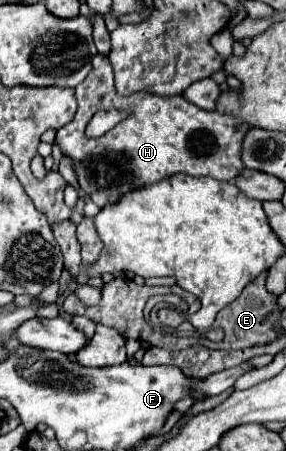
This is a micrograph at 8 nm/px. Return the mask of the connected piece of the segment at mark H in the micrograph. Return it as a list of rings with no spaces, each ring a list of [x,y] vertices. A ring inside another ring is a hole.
[[[97,54],[93,58],[93,70],[75,88],[75,98],[77,98],[77,104],[79,104],[77,114],[69,124],[65,124],[63,128],[57,130],[57,142],[63,150],[63,154],[67,154],[75,162],[75,170],[77,170],[77,178],[79,178],[81,188],[93,198],[93,202],[99,208],[117,200],[119,196],[123,196],[125,192],[129,192],[133,188],[153,184],[153,182],[169,178],[177,172],[183,172],[183,174],[189,174],[189,176],[209,176],[209,178],[215,178],[215,180],[221,180],[221,182],[229,182],[245,168],[241,164],[239,150],[241,150],[241,136],[245,136],[245,132],[249,130],[247,124],[243,124],[241,120],[227,116],[227,114],[201,110],[195,104],[187,102],[179,94],[177,96],[157,96],[153,92],[141,90],[141,92],[135,92],[131,96],[119,96],[115,92],[115,86],[113,86],[111,62],[103,54]],[[99,110],[119,110],[119,112],[127,112],[129,116],[123,118],[113,130],[105,132],[103,136],[87,138],[85,126],[91,120],[91,116]]]

